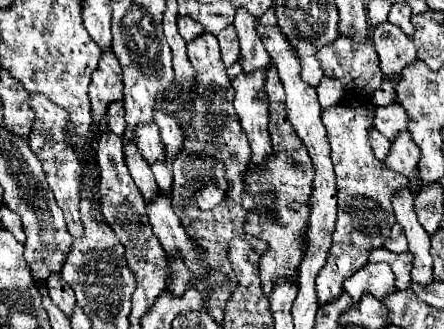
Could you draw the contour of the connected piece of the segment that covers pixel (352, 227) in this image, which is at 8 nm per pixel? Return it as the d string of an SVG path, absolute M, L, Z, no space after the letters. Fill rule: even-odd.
M359 103L357 105L338 104L323 111L323 125L327 129L327 137L329 137L329 145L331 145L331 159L335 165L335 175L337 175L337 223L335 223L335 231L333 231L333 245L329 249L329 257L325 267L319 271L317 275L317 297L319 297L319 305L327 303L327 299L335 299L335 295L339 295L339 291L343 289L343 281L347 277L351 277L359 267L363 267L369 259L369 253L377 247L383 247L391 227L395 225L395 213L391 211L391 195L395 193L397 187L407 187L409 179L405 175L399 175L395 171L391 171L384 161L377 161L373 151L371 151L371 143L369 143L369 133L373 129L373 113L375 113L375 105L371 103Z

